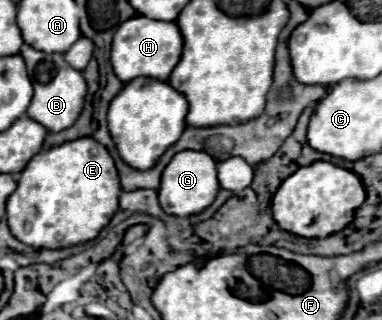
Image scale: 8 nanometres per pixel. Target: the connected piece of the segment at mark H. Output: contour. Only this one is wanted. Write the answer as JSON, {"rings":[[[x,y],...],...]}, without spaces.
{"rings":[[[132,16],[118,26],[112,42],[112,68],[122,82],[130,82],[134,76],[150,76],[156,80],[168,80],[174,64],[178,64],[182,54],[182,34],[176,22],[150,20],[146,16]]]}

